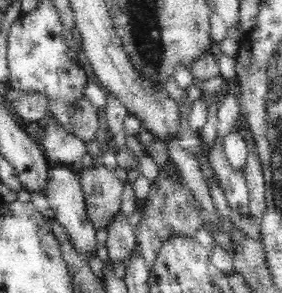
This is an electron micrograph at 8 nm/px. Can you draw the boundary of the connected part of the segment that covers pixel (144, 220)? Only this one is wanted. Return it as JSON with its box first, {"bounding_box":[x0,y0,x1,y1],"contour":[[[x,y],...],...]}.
{"bounding_box":[134,160,203,266],"contour":[[[173,160],[168,166],[158,168],[158,175],[155,181],[150,182],[150,190],[147,198],[144,200],[144,209],[141,218],[134,233],[136,240],[139,241],[139,248],[143,260],[147,266],[151,266],[159,254],[159,248],[169,236],[180,234],[181,236],[190,236],[195,238],[197,230],[202,228],[203,224],[203,208],[197,200],[193,192],[183,183],[183,178],[179,172],[179,168]]]}

